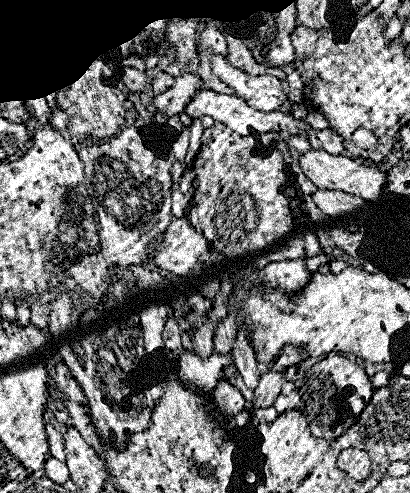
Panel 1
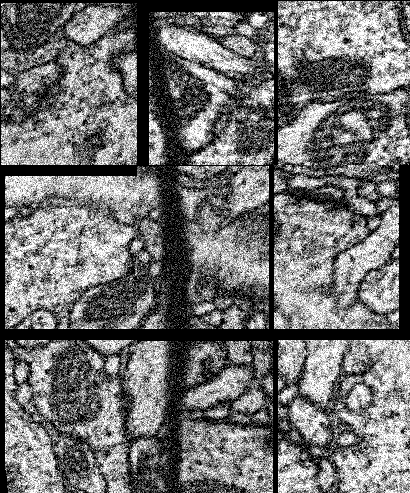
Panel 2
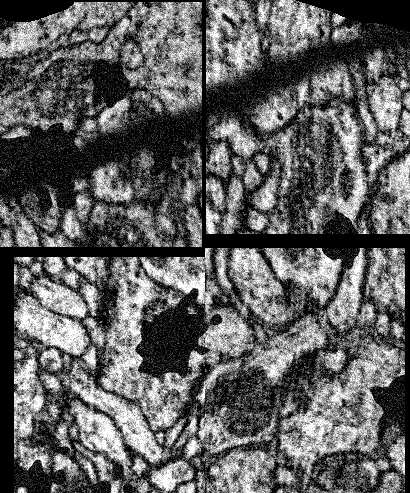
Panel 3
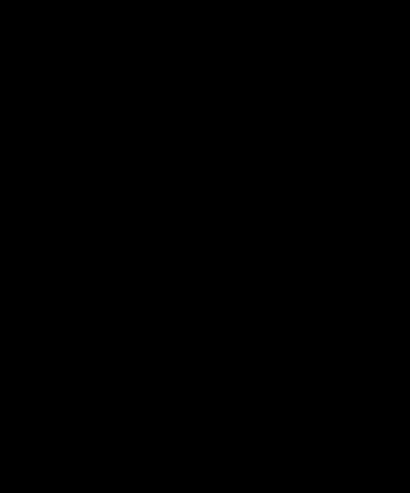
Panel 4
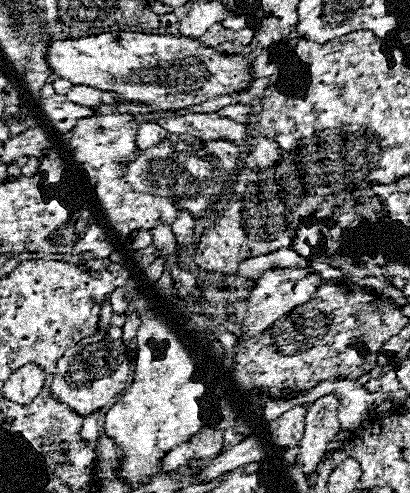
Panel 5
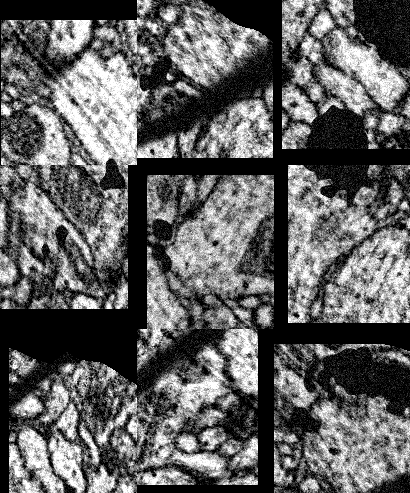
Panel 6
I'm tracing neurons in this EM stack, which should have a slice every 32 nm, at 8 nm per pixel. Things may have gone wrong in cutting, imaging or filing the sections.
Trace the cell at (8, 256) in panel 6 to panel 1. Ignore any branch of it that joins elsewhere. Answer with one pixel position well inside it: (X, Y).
(198, 301)

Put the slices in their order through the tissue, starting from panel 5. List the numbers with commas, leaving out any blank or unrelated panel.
5, 2, 1, 3, 6

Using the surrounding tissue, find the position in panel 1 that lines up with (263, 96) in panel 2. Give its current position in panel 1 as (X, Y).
(86, 287)

